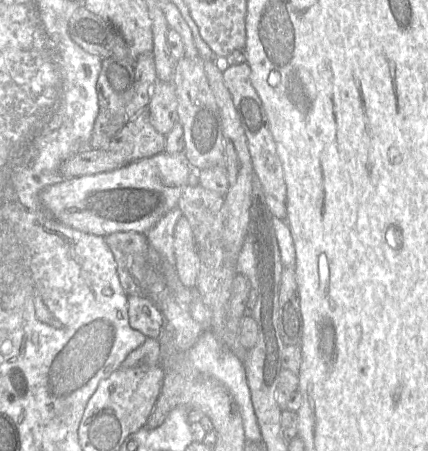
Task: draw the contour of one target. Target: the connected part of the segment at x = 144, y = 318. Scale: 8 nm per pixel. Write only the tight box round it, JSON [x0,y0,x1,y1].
[127,295,164,339]

